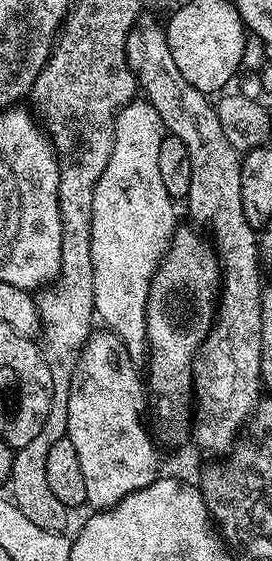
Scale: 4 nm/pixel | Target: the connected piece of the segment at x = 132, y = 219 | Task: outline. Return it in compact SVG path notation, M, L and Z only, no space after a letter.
M133 100L126 103L116 114L114 148L110 160L94 188L92 197L92 271L94 278L100 278L98 290L116 290L116 323L111 329L119 334L121 341L128 346L133 360L145 357L148 348L148 303L153 275L156 273L178 229L176 222L177 203L166 192L162 176L158 173L158 152L166 136L162 116L146 100Z

